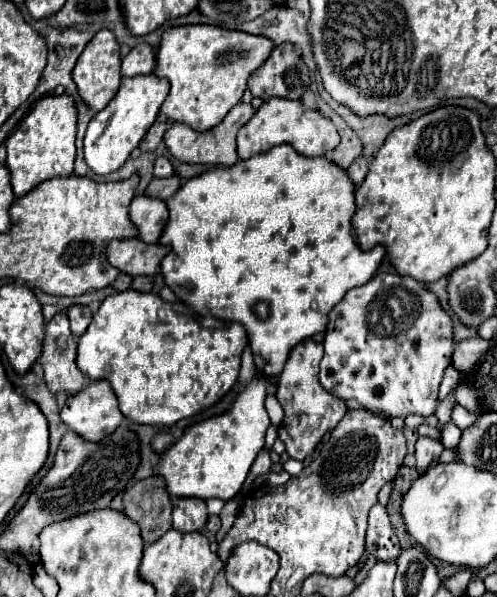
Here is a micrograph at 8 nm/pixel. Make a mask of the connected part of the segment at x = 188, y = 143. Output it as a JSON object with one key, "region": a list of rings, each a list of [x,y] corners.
{"region":[[[237,103],[215,129],[203,131],[203,133],[191,129],[189,125],[173,123],[164,135],[164,142],[167,143],[171,155],[181,163],[201,163],[201,165],[225,165],[225,167],[229,167],[229,165],[235,165],[239,161],[237,147],[235,147],[235,135],[253,117],[253,113],[255,113],[255,109],[251,105]]]}

